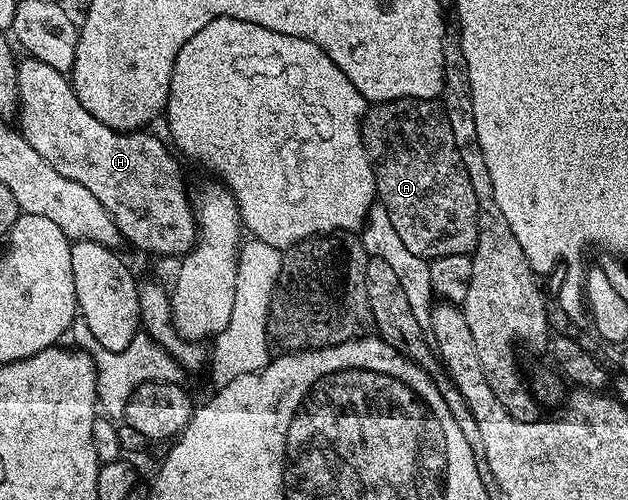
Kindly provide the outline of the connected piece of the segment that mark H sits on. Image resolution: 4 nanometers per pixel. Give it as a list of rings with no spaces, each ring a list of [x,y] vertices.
[[[33,58],[18,60],[18,103],[16,124],[28,146],[32,146],[32,150],[36,150],[44,162],[56,166],[64,178],[72,178],[80,182],[80,186],[92,190],[92,194],[100,198],[100,206],[112,214],[127,245],[135,244],[146,252],[175,258],[193,248],[194,241],[198,239],[194,205],[188,195],[188,188],[186,192],[186,184],[182,181],[179,157],[169,147],[166,149],[156,137],[149,136],[149,131],[146,130],[117,132],[104,126],[104,122],[92,118],[92,114],[80,106],[80,98],[76,98],[73,84],[63,73]]]

